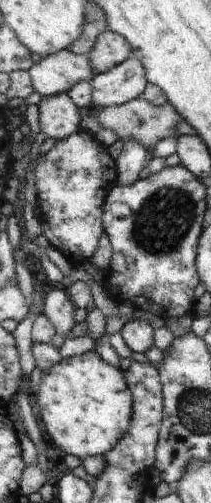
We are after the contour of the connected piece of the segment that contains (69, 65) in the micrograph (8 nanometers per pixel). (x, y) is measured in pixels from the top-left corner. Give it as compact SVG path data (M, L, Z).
M70 49L43 57L29 70L34 90L42 98L52 97L67 93L82 80L92 82L95 76L90 64L89 55L79 55Z

